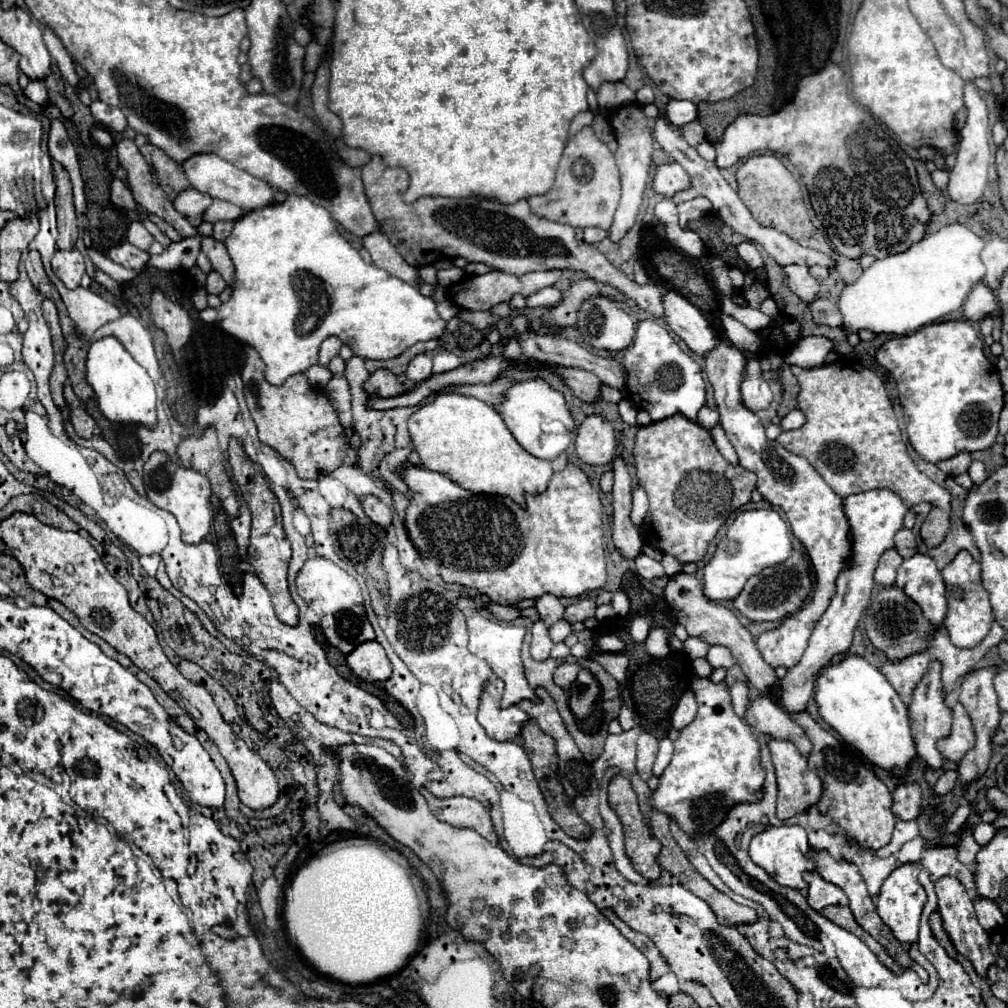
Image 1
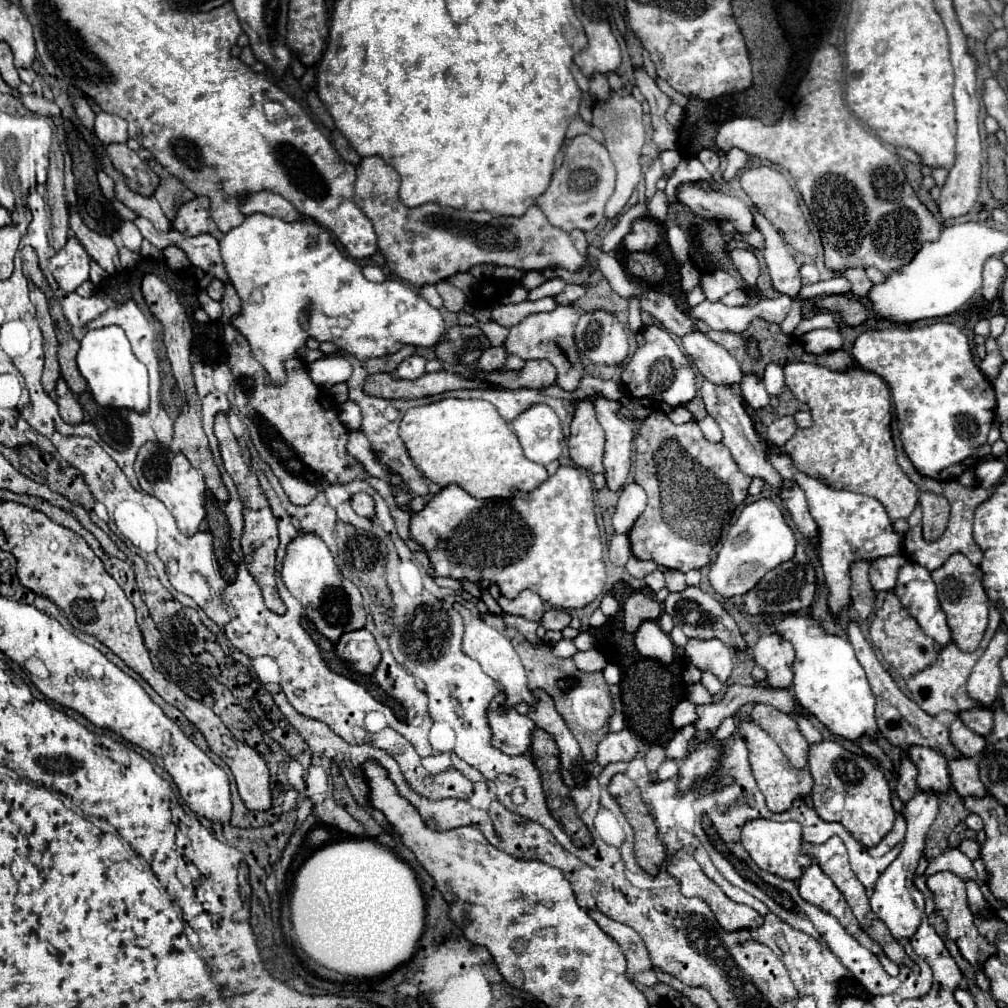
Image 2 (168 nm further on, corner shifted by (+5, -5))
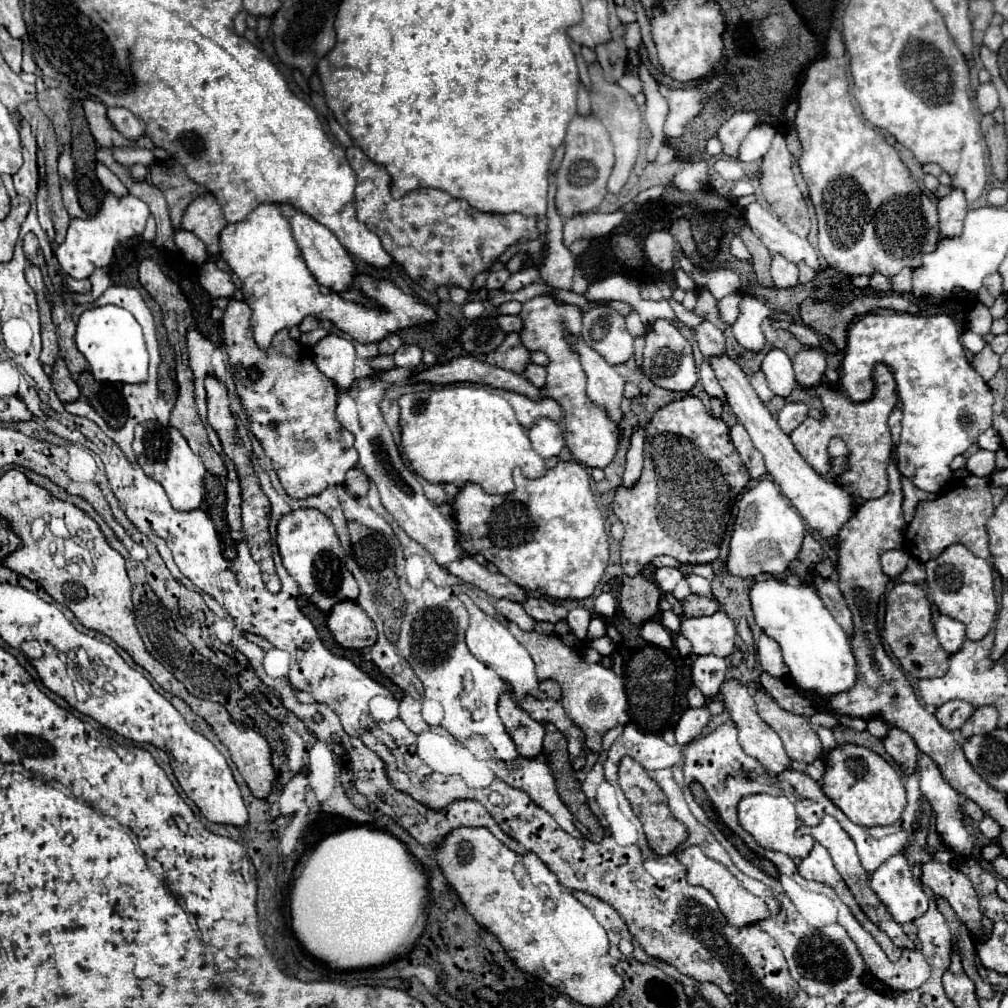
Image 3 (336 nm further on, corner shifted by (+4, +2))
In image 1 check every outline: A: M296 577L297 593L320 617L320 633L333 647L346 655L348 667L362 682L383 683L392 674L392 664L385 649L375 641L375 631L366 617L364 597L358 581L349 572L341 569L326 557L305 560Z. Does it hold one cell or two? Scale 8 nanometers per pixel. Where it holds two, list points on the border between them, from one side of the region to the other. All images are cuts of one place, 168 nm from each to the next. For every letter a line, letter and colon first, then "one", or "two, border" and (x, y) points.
A: two, border (374, 640), (364, 639), (347, 656)

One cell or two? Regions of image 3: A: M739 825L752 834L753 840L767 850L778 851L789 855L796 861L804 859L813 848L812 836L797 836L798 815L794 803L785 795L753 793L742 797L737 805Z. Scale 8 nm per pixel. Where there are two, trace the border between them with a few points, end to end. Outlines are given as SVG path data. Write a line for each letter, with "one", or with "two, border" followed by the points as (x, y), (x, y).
A: one

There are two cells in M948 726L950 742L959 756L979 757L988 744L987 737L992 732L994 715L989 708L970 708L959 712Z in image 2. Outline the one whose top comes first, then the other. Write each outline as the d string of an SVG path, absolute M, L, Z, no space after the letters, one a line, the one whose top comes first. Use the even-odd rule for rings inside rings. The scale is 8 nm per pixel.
M978 706L959 712L958 716L965 723L965 726L970 728L975 734L979 734L985 739L991 734L994 725L994 715L991 709Z
M957 715L954 719L953 723L948 726L948 730L950 732L950 742L954 745L956 752L959 753L959 756L966 758L979 757L988 744L987 739L967 728L965 723L961 721L960 716Z

